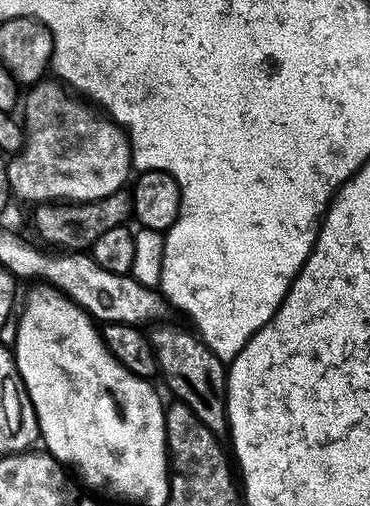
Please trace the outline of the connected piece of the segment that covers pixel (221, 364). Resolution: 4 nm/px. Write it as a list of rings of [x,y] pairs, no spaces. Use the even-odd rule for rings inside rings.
[[[157,326],[148,333],[149,341],[153,344],[153,349],[157,355],[157,366],[160,375],[165,375],[165,384],[174,392],[176,399],[180,403],[186,404],[195,414],[195,418],[199,418],[199,422],[203,422],[203,426],[207,426],[207,430],[221,434],[229,427],[229,419],[227,418],[227,406],[225,405],[225,378],[227,375],[226,361],[220,360],[211,349],[205,344],[204,340],[196,334],[190,332],[180,332],[177,328],[161,328],[165,326]]]

